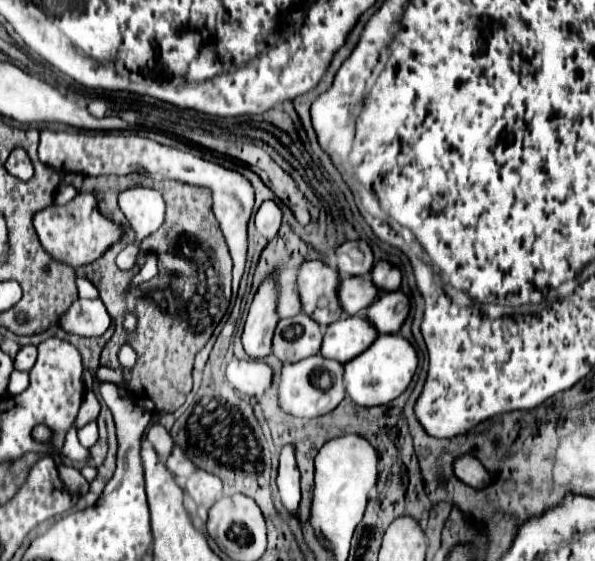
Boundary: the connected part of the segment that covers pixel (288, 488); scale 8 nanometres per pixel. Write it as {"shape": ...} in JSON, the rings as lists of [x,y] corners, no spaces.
{"shape":[[[289,446],[281,450],[281,460],[277,470],[277,488],[279,488],[279,496],[285,510],[295,516],[299,510],[301,490],[299,490],[299,470],[295,466],[295,456]]]}

